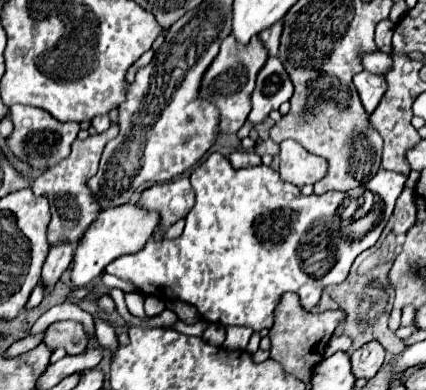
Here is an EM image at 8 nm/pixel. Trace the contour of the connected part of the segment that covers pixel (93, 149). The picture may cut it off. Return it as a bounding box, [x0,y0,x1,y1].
[32,127,118,245]

